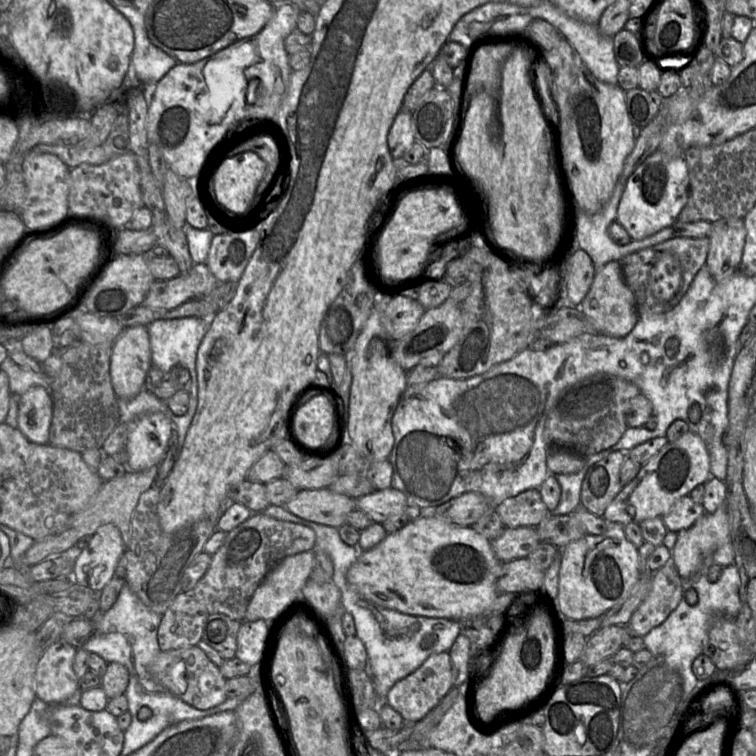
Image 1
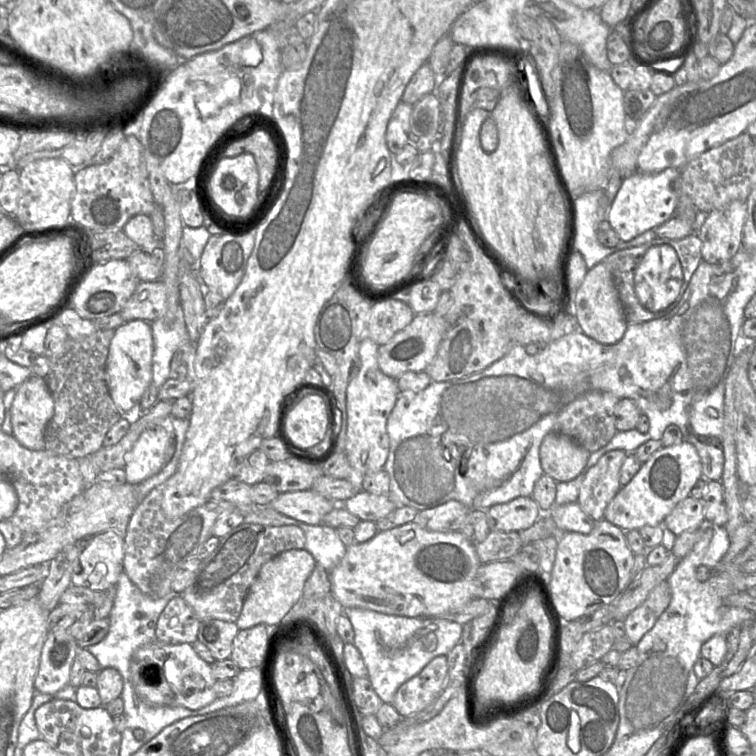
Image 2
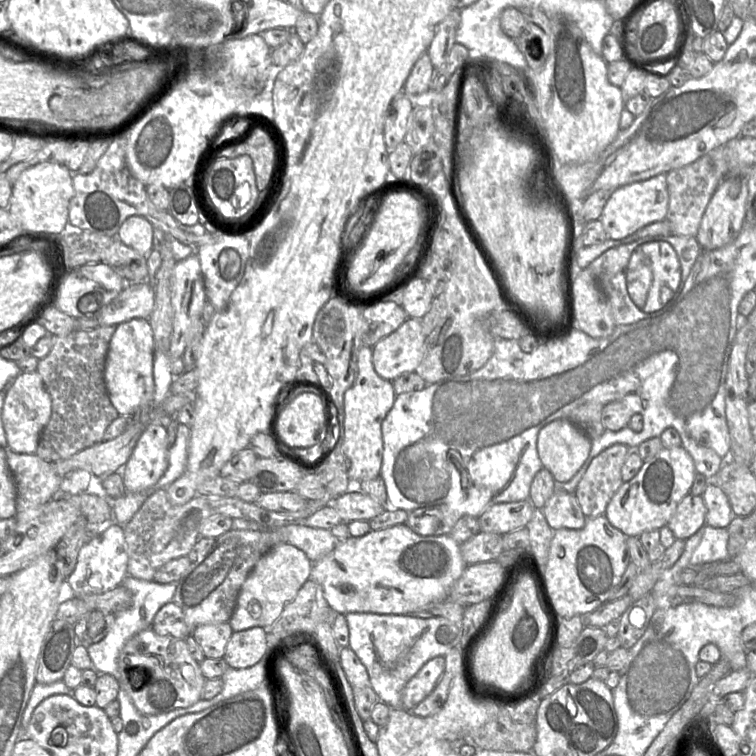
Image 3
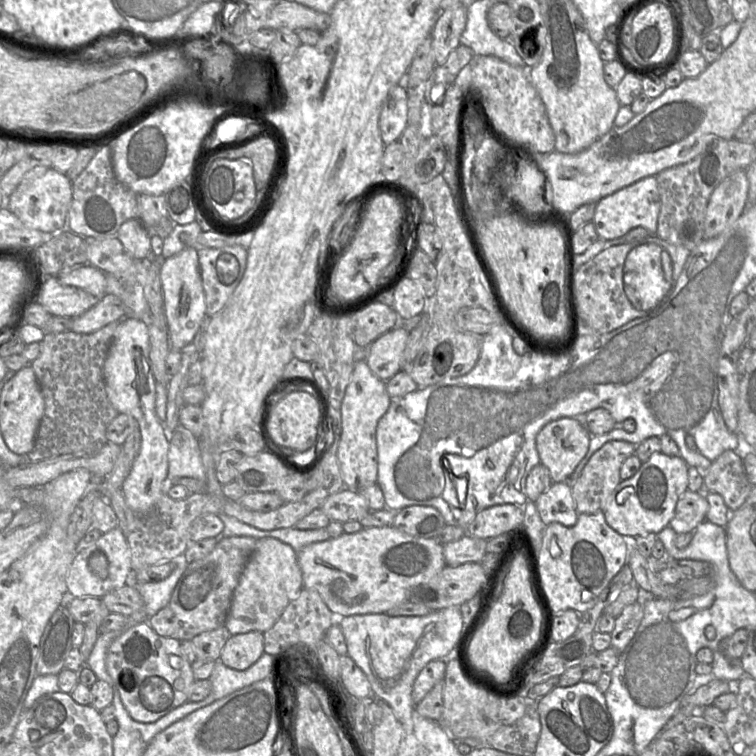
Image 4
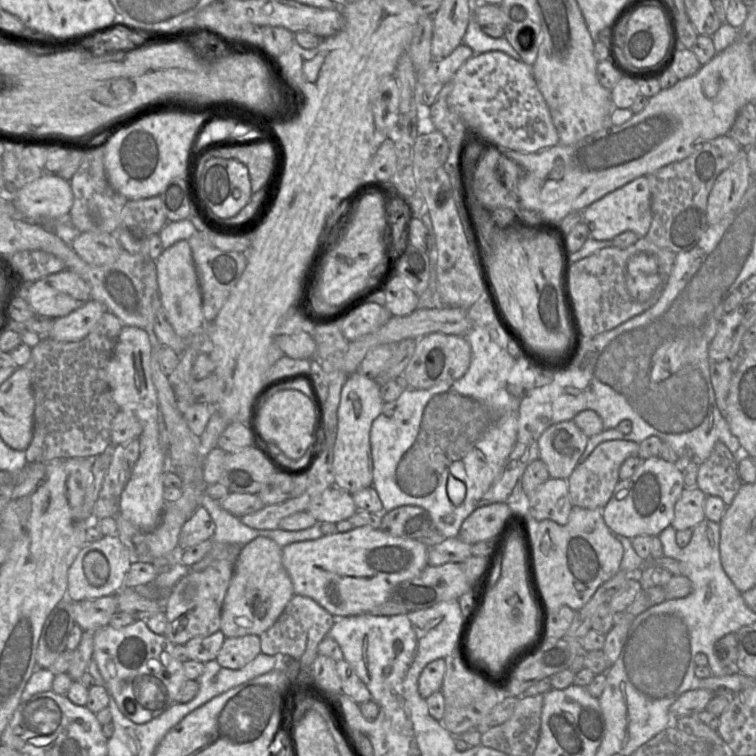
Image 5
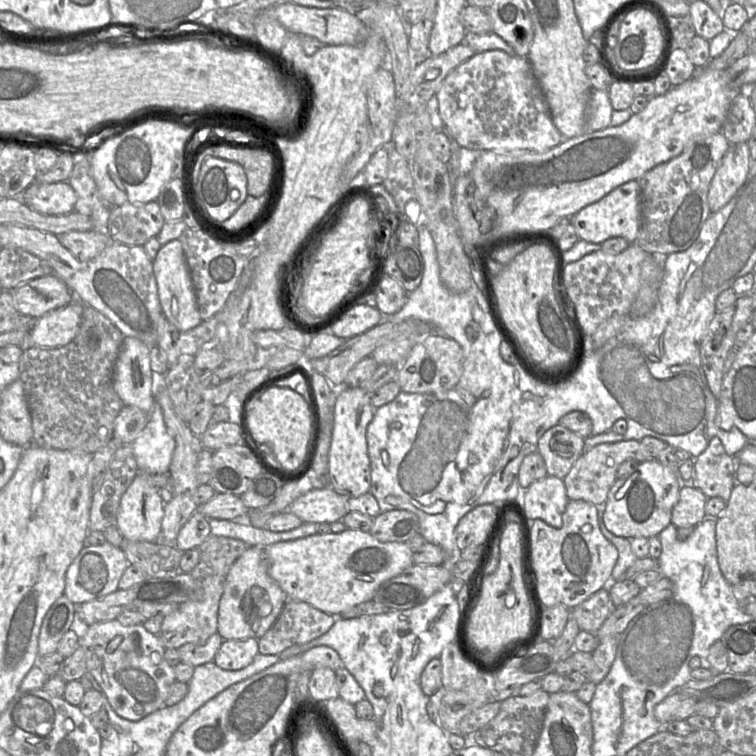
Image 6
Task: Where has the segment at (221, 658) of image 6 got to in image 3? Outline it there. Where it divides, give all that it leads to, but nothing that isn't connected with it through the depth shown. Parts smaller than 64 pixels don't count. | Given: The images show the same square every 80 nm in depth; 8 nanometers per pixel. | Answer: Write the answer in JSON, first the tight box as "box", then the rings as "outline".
{"box":[223,627,268,669],"outline":[[[252,627],[234,632],[223,659],[231,668],[243,669],[256,665],[268,649],[264,627]]]}

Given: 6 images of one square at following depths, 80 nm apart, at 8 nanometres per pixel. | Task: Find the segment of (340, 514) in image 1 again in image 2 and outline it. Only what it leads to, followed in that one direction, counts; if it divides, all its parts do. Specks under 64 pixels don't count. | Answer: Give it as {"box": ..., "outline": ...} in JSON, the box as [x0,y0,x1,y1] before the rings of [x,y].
{"box":[270,490,343,525],"outline":[[[313,490],[295,491],[279,493],[278,497],[270,503],[270,506],[277,512],[290,518],[299,520],[306,524],[320,525],[326,514],[333,510],[336,505],[343,503],[335,503],[325,497],[317,494]]]}

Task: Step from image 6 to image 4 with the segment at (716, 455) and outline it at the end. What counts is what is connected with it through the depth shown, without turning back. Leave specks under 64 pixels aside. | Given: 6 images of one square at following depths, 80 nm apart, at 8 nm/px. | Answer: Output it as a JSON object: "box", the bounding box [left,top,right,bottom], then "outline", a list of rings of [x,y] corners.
{"box":[703,450,754,512],"outline":[[[726,450],[703,471],[703,492],[720,494],[730,512],[739,509],[754,487],[748,480],[738,452]]]}

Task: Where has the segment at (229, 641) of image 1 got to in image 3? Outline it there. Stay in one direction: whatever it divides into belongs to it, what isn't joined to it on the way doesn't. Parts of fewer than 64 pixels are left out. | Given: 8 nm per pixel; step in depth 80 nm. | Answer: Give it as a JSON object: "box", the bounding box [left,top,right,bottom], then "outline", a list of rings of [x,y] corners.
{"box":[192,622,234,658],"outline":[[[229,622],[203,624],[192,631],[192,637],[201,646],[206,658],[223,658],[234,631]]]}

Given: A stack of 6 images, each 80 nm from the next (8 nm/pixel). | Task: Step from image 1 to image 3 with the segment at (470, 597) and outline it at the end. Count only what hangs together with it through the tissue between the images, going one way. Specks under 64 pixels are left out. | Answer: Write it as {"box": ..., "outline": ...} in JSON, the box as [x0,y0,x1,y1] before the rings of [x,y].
{"box":[310,524,466,615],"outline":[[[399,524],[339,541],[333,551],[312,563],[310,579],[322,586],[329,607],[337,614],[368,612],[409,615],[430,603],[447,600],[451,587],[461,577],[466,566],[460,544],[449,535],[420,536],[405,524]]]}

